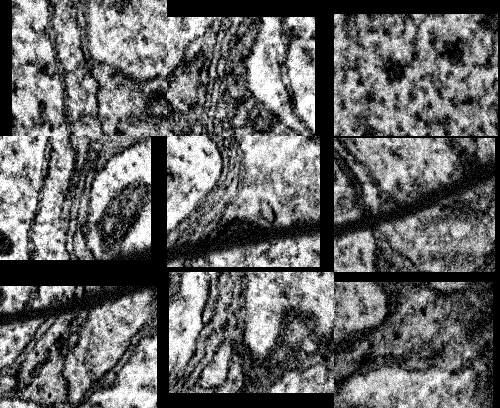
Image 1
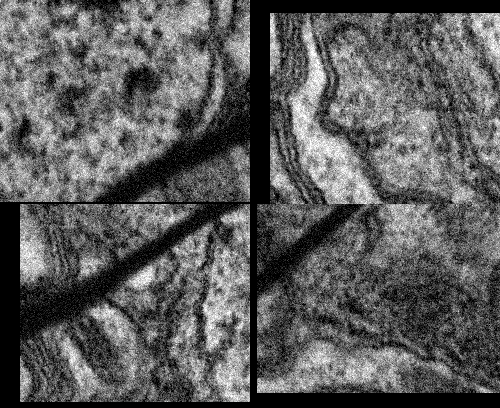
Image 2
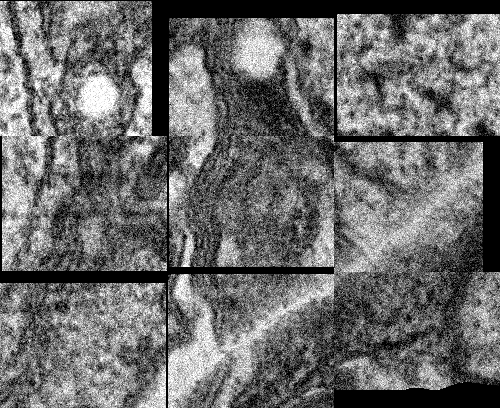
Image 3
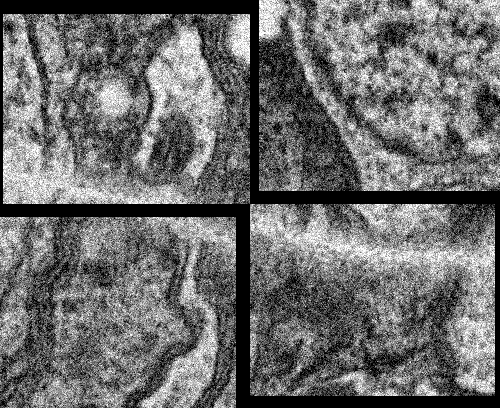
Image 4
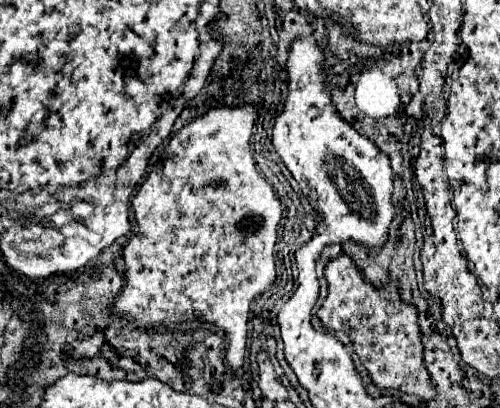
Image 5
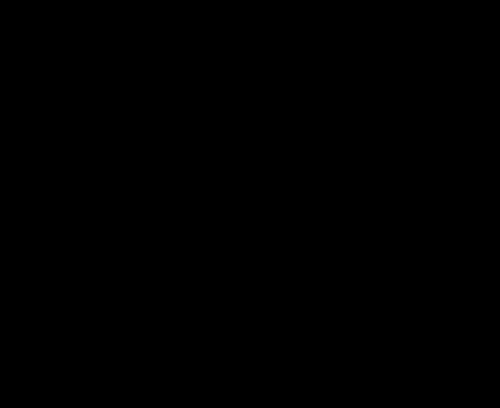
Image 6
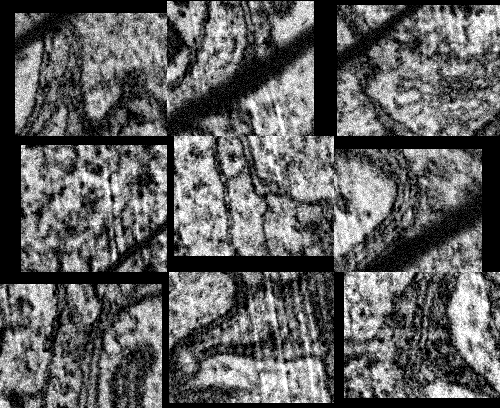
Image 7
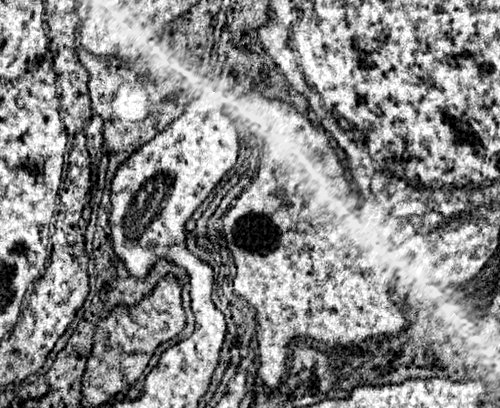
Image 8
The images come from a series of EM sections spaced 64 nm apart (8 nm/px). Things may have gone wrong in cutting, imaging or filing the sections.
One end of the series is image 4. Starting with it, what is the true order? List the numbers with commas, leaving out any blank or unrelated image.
4, 3, 2, 5, 8, 1, 7

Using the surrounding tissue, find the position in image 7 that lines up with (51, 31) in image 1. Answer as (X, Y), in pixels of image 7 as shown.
(216, 149)

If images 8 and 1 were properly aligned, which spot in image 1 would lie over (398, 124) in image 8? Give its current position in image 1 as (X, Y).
(406, 150)

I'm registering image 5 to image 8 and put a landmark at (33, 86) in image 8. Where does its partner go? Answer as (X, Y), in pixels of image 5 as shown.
(474, 79)

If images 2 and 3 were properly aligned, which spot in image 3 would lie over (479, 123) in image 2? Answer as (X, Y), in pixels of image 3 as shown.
(23, 341)

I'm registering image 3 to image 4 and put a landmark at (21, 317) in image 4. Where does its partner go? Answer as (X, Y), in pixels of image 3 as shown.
(15, 319)

